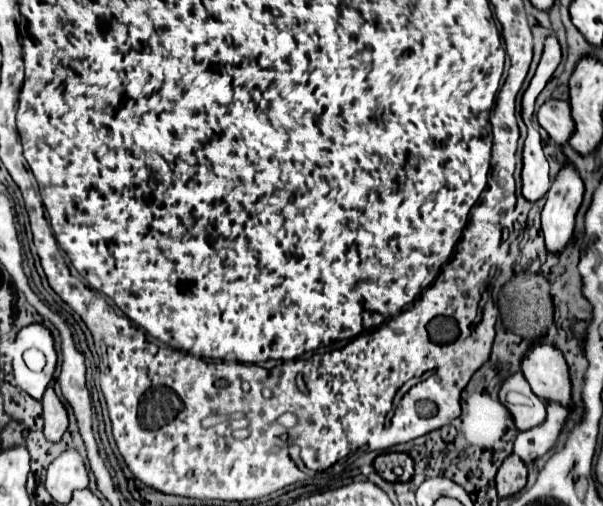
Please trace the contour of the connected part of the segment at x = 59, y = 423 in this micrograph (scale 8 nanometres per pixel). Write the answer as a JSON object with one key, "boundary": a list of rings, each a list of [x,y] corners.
{"boundary":[[[48,386],[42,398],[42,406],[44,406],[44,436],[50,442],[60,442],[62,434],[68,428],[68,410],[64,406],[64,402],[56,396],[54,388]]]}

